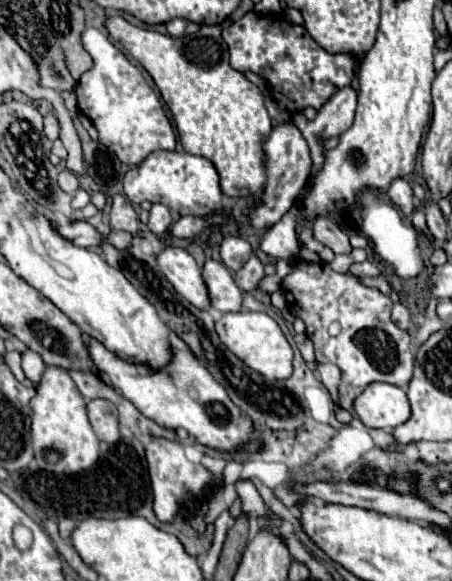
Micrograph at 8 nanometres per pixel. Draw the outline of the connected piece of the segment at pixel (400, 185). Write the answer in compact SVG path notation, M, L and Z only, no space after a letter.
M396 177L396 179L390 183L390 187L388 187L386 193L388 193L388 197L392 199L392 203L394 203L396 207L400 207L400 211L402 211L406 217L414 213L414 193L412 193L412 187L410 187L410 183L408 183L406 179Z

